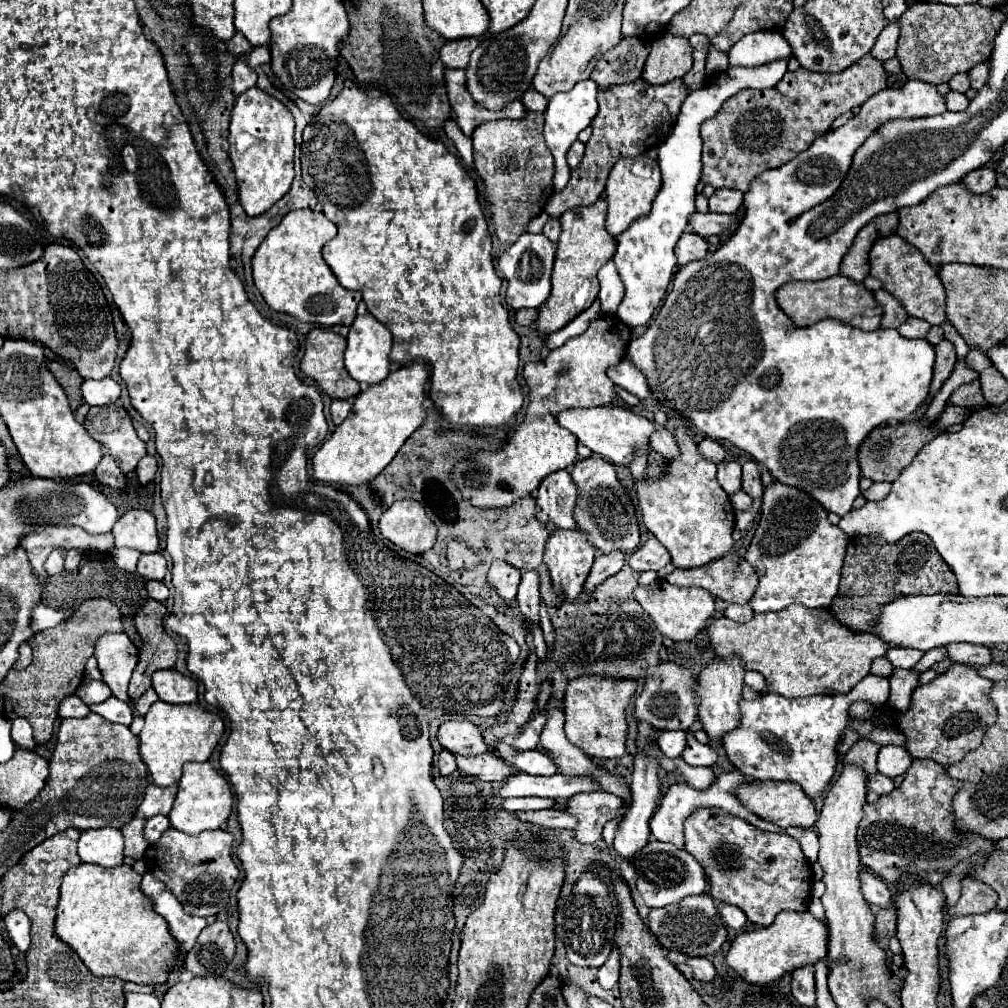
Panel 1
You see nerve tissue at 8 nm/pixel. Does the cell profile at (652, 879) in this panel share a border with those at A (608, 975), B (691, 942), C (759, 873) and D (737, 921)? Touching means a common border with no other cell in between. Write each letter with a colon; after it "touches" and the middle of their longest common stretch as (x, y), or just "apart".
A: apart
B: touches (680, 901)
C: touches (700, 866)
D: apart

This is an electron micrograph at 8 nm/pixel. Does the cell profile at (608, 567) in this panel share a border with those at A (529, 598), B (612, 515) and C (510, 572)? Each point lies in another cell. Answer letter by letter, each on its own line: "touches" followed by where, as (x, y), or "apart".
A: apart
B: touches (614, 550)
C: apart

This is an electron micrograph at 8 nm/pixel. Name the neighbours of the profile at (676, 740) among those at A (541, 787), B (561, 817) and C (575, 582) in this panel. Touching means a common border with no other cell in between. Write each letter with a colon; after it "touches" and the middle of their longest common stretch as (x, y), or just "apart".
A: apart
B: apart
C: apart

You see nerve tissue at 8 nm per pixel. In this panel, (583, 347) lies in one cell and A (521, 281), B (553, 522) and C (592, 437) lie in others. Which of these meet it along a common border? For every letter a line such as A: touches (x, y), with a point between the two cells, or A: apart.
A: apart
B: touches (547, 476)
C: touches (573, 408)

